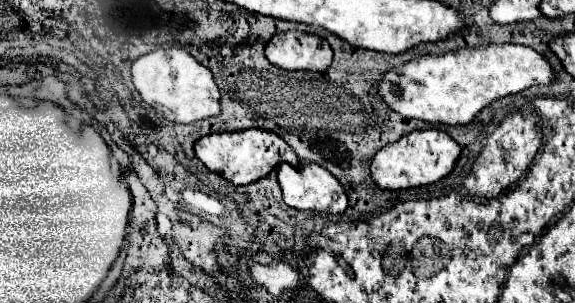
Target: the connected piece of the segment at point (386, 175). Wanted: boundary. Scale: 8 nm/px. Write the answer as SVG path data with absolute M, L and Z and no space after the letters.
M415 130L413 134L403 136L395 146L385 146L375 154L371 162L371 174L379 188L385 190L405 190L405 188L417 188L417 186L429 186L443 178L447 178L461 154L461 146L449 138L441 130Z

